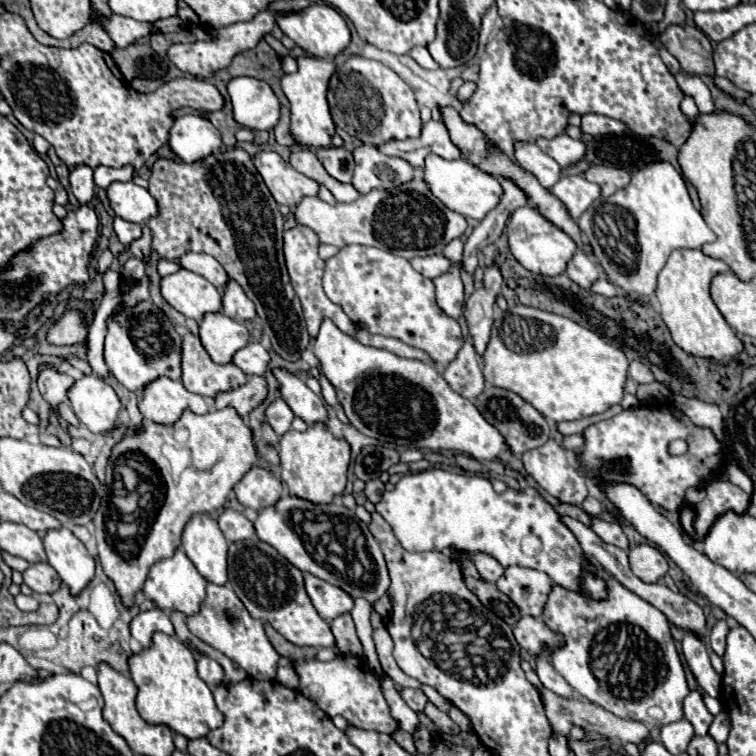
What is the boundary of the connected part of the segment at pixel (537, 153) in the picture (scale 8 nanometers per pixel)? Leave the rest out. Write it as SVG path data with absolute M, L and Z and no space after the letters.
M518 143L514 157L516 163L528 173L536 175L540 185L546 189L550 189L562 177L562 167L534 143Z

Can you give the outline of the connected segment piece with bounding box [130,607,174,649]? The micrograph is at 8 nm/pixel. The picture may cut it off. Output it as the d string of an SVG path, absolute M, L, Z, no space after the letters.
M154 607L154 609L146 611L146 613L138 613L134 617L130 629L132 629L132 637L136 641L140 641L140 645L144 649L148 649L152 645L152 635L156 631L162 631L166 635L174 635L174 627L170 623L170 617L158 607Z

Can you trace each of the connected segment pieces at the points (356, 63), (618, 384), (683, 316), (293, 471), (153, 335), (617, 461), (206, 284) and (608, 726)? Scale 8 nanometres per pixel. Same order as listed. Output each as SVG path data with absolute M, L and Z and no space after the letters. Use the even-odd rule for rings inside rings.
M352 55L334 73L328 89L328 105L334 123L366 145L380 147L386 141L416 137L422 131L420 111L412 89L392 69L366 57Z
M516 305L508 307L508 311L504 311L502 315L500 327L492 329L492 337L484 353L482 371L486 381L494 383L496 387L518 393L524 401L534 405L544 417L550 417L556 423L560 423L604 413L608 407L618 405L624 397L628 359L620 349L608 345L600 335L586 327L580 327L572 319L542 309Z
M700 249L674 251L658 275L656 299L660 301L662 319L674 339L674 343L694 357L704 357L714 365L730 365L744 351L744 343L736 331L726 323L716 303L710 297L710 281L718 273L728 273L730 267L724 261L706 257Z
M310 425L304 433L294 429L286 431L280 439L278 455L282 467L282 483L288 485L290 495L312 503L332 503L336 495L344 493L346 471L350 463L350 445L344 439L334 439L326 425Z
M142 301L130 311L122 311L122 307L118 307L118 315L108 319L104 359L116 381L122 383L128 391L138 393L158 377L180 379L180 345L182 335L178 335L174 325L166 319L164 311L148 301Z
M642 405L636 411L622 411L612 419L590 425L584 437L586 443L578 455L578 469L590 477L592 483L598 483L598 479L630 483L666 511L680 509L684 491L708 481L718 467L722 469L724 461L722 445L712 431L692 425L688 417L678 421L666 405ZM674 439L684 439L688 443L688 451L682 457L668 453L668 445Z
M188 269L162 277L162 297L174 309L198 323L206 313L218 313L222 307L222 295L218 289L208 279Z
M538 687L540 691L540 697L542 697L542 703L544 703L544 711L548 715L548 721L550 721L550 727L554 733L560 733L560 735L568 735L570 733L570 727L578 725L582 727L584 731L590 731L590 733L600 733L604 735L606 739L618 739L620 743L644 743L648 737L650 737L650 729L640 723L640 721L630 721L630 719L620 719L616 715L612 715L610 711L598 707L598 705L592 705L592 703L582 703L578 699L562 699L558 697L556 693L548 691L546 687Z

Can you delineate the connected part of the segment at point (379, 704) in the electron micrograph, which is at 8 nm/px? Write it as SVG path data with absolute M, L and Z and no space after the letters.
M340 655L332 661L304 661L296 667L296 673L300 675L300 693L314 701L320 709L324 709L330 717L342 715L350 723L354 723L360 729L372 729L378 733L392 735L398 729L398 723L392 719L388 703L382 695L380 679L366 669L366 663L362 657L352 655Z

